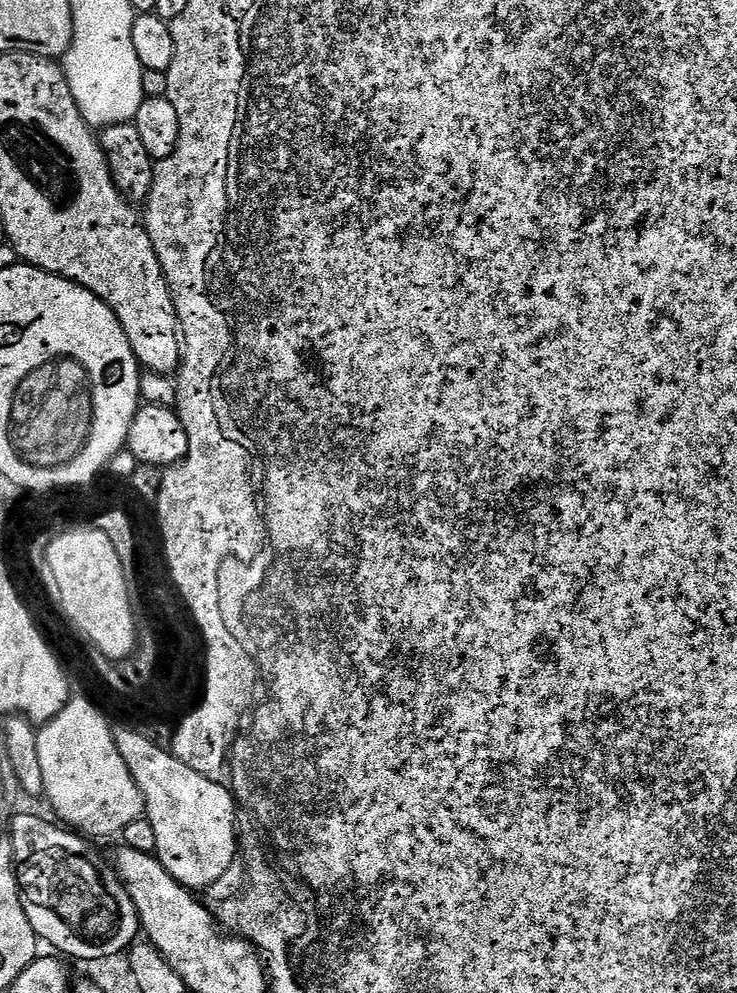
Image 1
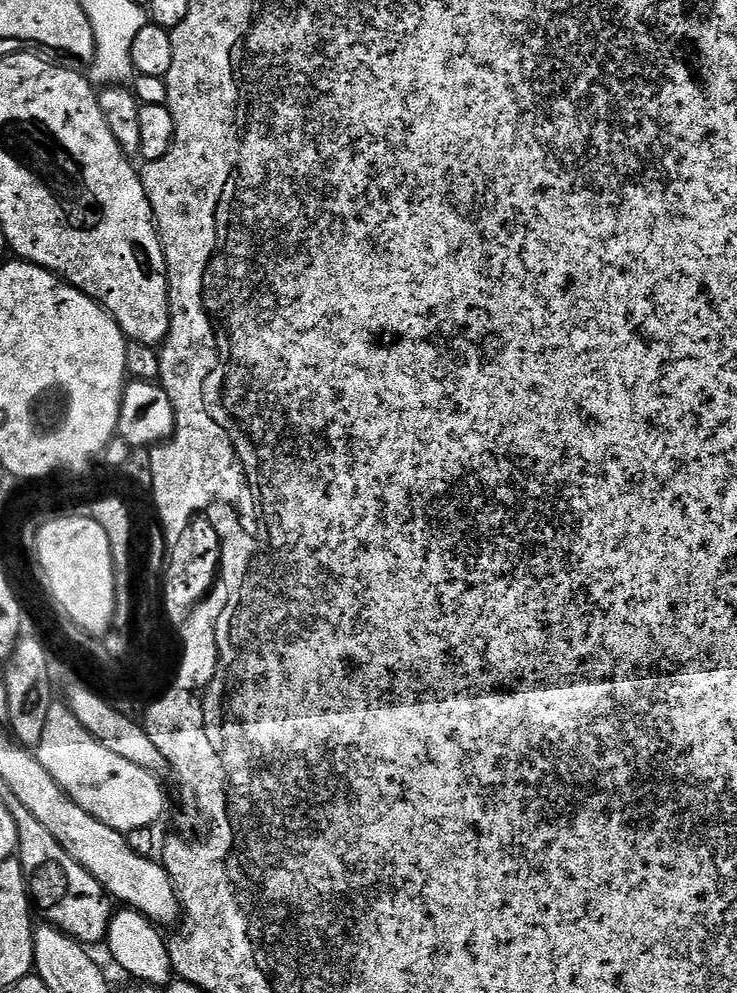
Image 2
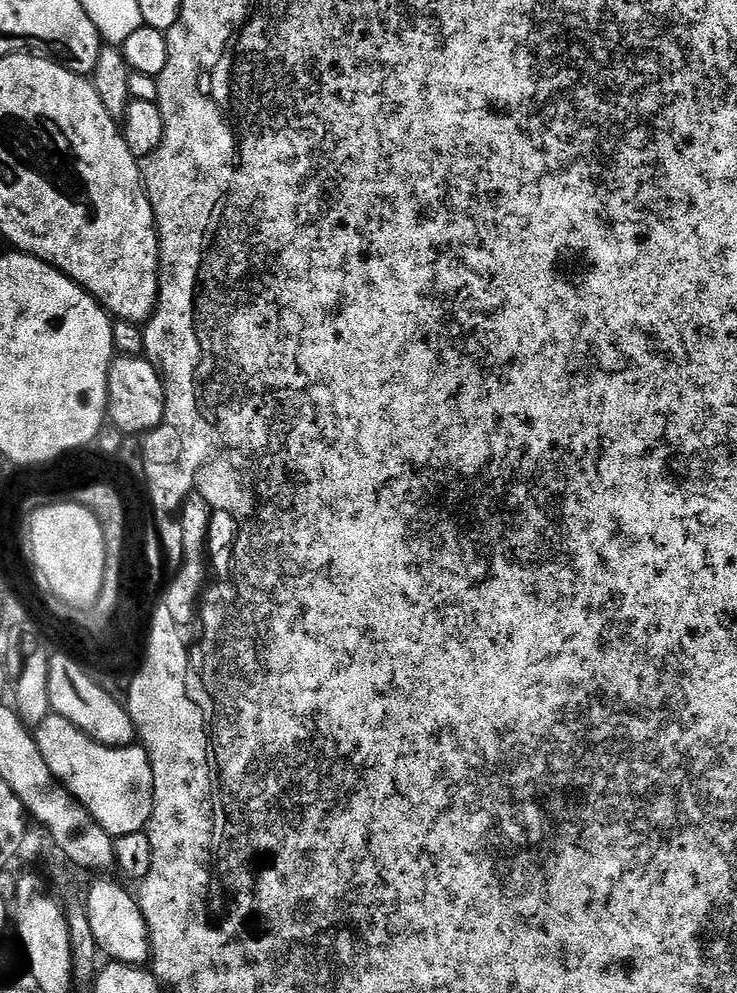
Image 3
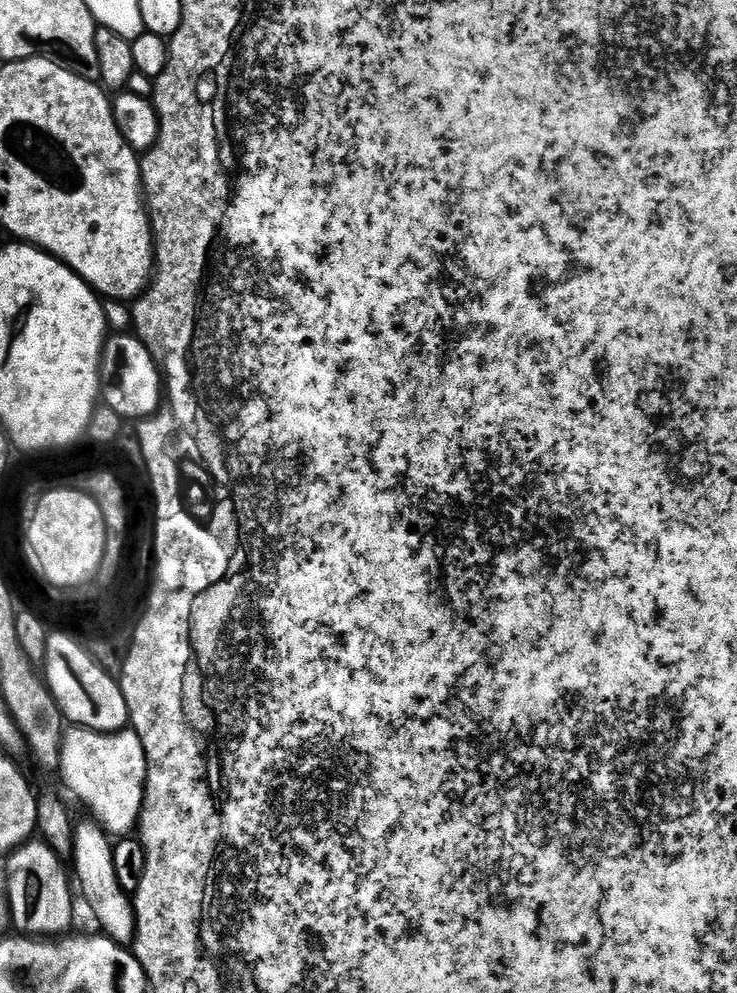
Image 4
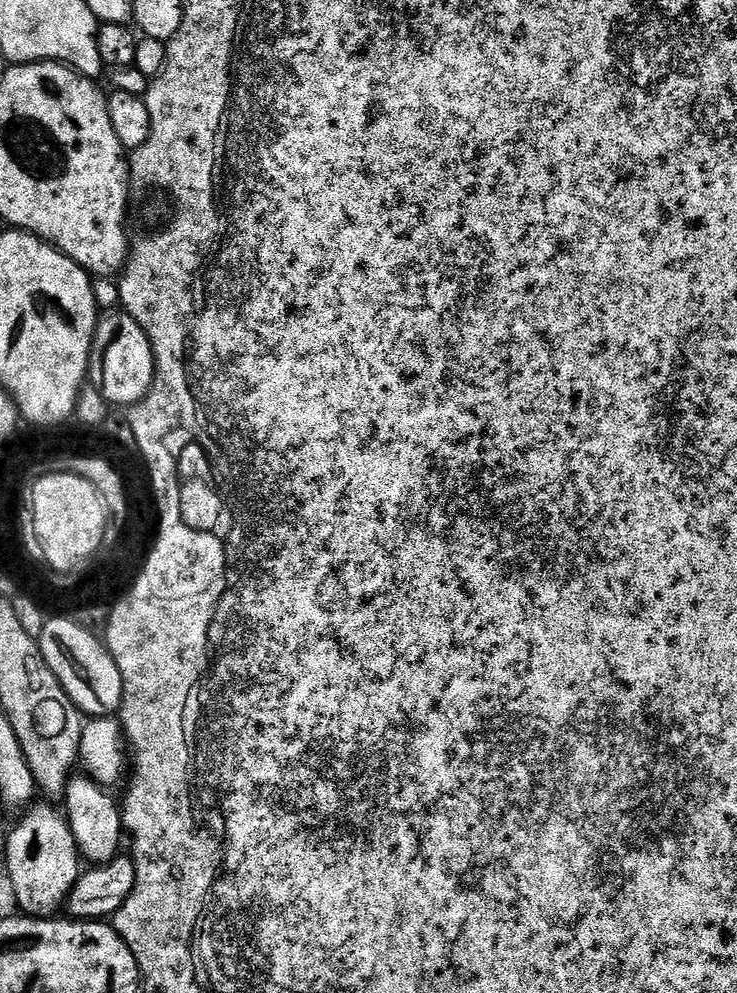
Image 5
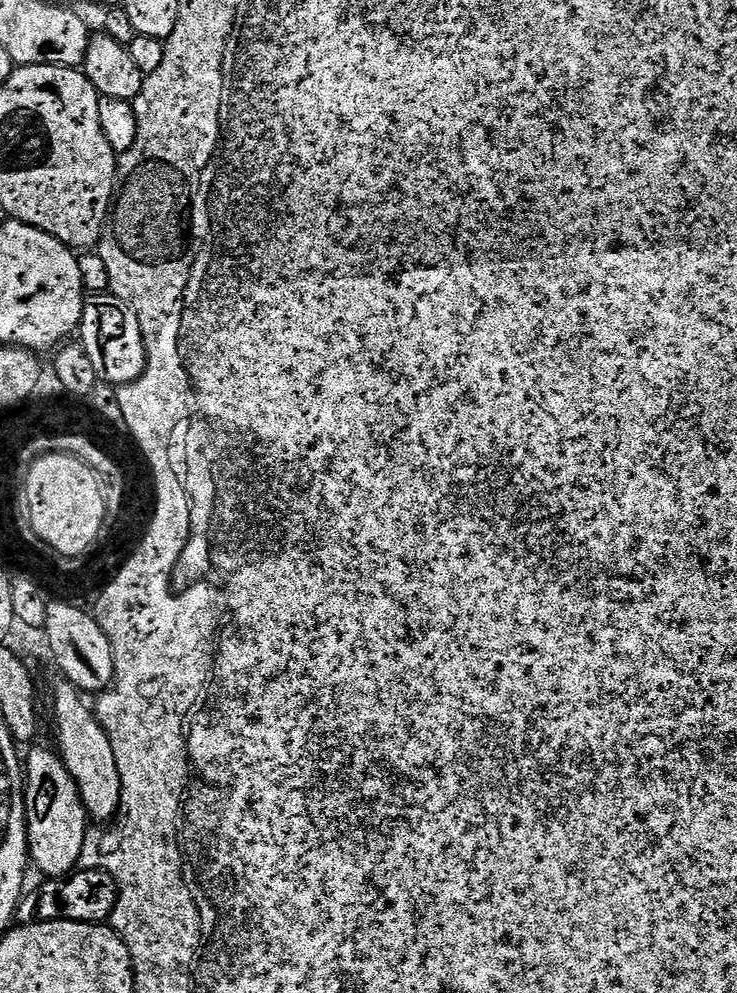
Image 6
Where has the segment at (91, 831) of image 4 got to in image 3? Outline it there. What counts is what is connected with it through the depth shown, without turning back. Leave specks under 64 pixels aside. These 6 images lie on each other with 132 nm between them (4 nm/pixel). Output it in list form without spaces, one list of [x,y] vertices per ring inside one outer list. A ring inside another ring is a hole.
[[[96,880],[86,888],[86,903],[90,927],[99,951],[109,961],[117,964],[143,965],[149,959],[148,927],[140,912],[137,897],[123,888],[123,883],[115,884],[112,880]]]

